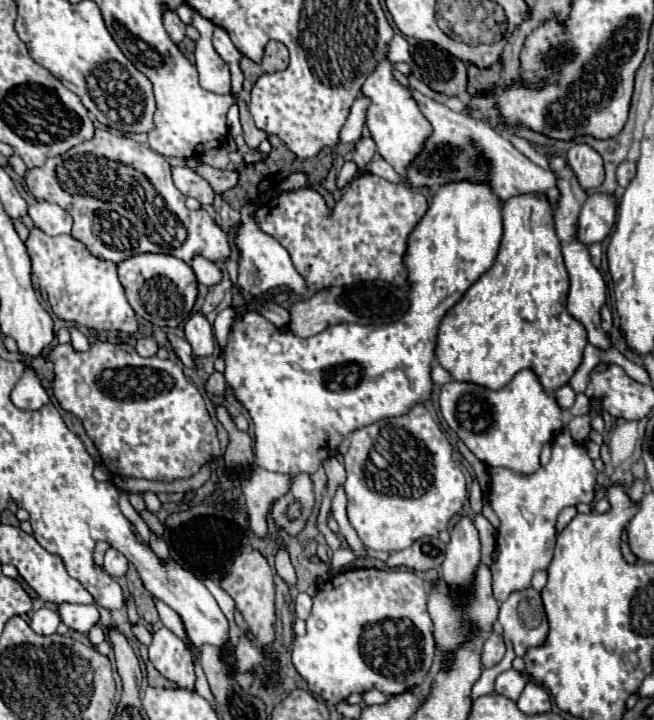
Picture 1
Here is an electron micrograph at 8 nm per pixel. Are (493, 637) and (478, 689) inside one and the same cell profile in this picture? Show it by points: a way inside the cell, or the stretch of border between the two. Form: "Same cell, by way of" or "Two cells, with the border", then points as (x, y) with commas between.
Two cells, with the border (483, 668), (491, 668), (492, 666), (499, 664), (504, 659), (506, 653), (505, 639)

